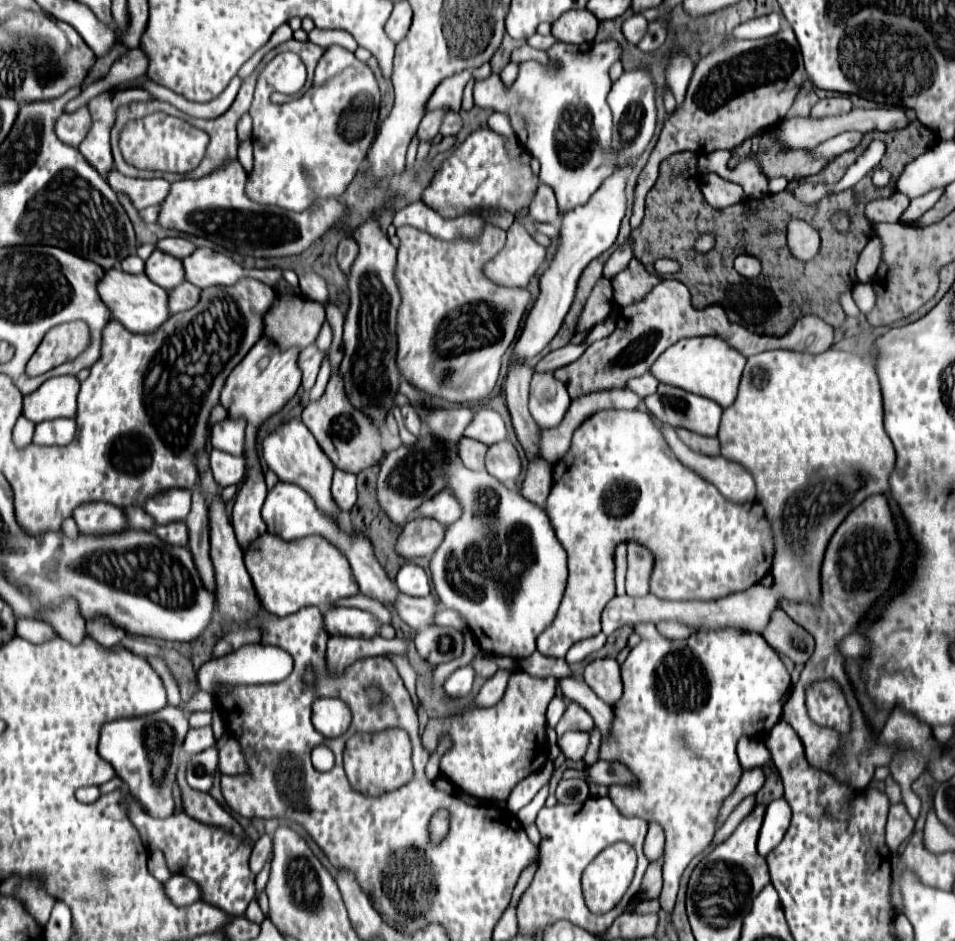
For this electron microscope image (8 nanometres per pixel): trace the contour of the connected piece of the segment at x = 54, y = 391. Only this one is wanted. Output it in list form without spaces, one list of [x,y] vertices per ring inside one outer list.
[[[53,377],[23,399],[23,415],[33,423],[57,417],[75,417],[77,393],[79,381],[75,377]]]

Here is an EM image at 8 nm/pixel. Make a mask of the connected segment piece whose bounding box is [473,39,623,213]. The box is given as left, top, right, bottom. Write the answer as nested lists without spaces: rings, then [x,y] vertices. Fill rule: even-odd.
[[[591,41],[581,45],[569,45],[569,43],[555,43],[547,55],[555,61],[559,61],[559,69],[547,69],[537,61],[523,61],[519,65],[517,79],[511,87],[505,87],[499,79],[499,75],[491,75],[483,81],[477,81],[473,87],[475,105],[481,107],[481,103],[489,103],[493,111],[505,113],[509,117],[509,123],[519,139],[519,143],[539,161],[541,173],[539,181],[549,185],[559,201],[561,211],[569,211],[577,205],[583,205],[589,201],[589,197],[599,189],[599,185],[613,173],[613,163],[617,161],[617,155],[611,151],[611,111],[607,105],[607,93],[611,91],[611,79],[609,79],[609,67],[615,63],[615,59],[621,59],[623,47],[617,41]]]

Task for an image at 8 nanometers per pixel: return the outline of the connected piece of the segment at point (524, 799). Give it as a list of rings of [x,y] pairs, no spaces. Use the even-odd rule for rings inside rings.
[[[545,765],[541,771],[525,777],[521,783],[517,783],[517,787],[513,787],[513,791],[507,799],[507,807],[513,813],[517,813],[521,807],[525,807],[537,795],[537,791],[549,781],[551,773],[553,773],[553,765]]]

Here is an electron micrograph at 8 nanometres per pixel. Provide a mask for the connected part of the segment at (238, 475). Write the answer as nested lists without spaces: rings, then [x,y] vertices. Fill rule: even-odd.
[[[211,451],[211,471],[219,487],[239,485],[245,477],[245,459],[223,451]]]

